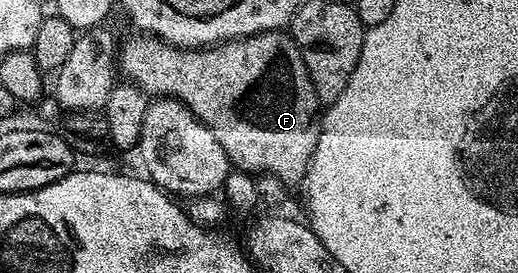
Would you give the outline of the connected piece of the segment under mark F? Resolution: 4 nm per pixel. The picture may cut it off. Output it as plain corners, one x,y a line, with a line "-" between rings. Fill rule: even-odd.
280,29
277,31
262,31
261,33
257,33
256,35
247,35
244,39
229,39
226,43
216,43
210,47
201,47
198,49
188,49
186,47
175,47
171,43
165,43
161,39
156,39
155,36
149,35
146,33
135,33
132,34
132,39
128,41
127,44
124,45
123,48
118,48
117,51
117,67
120,71
123,70
124,80
130,81
134,86
137,86
142,89
143,94
148,97
166,97
171,101
178,101
183,104
184,107
190,109
190,111
200,119
207,127
211,128
214,131
215,136
217,137
217,141
221,141
221,149
225,149
225,153
227,154
228,159
231,160
232,168
245,171
248,173
254,173
256,176
260,175
271,175
274,179
280,179
283,183
288,185
294,185
294,183
302,184
307,177
307,170
309,169
309,165
311,164
311,158
313,157
313,153
317,149
317,141
319,140
319,128
321,126
321,104
319,102
319,98
317,97
317,93
313,89
313,81
309,77
309,73
305,69
305,61
301,57
301,49
299,46
295,44
294,39
291,38
290,34
286,30

